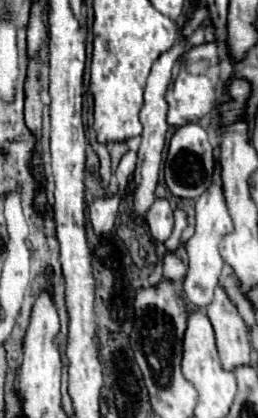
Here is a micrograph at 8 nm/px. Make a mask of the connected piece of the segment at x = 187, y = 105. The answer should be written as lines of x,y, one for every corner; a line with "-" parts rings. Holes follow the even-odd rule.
203,42
195,48
191,48
187,54
187,58
183,58
183,66
175,78
175,84
173,84
173,94
167,94
167,102
169,102
169,114
167,114
167,122
171,126
183,126
183,124
189,124
189,122
199,122
207,112
211,112
211,108
215,106
215,100
219,96
217,88
219,88
219,50
217,50
217,42
-
207,58
211,62
211,68
207,70
207,74
191,74
189,72
189,66
197,60
203,60

